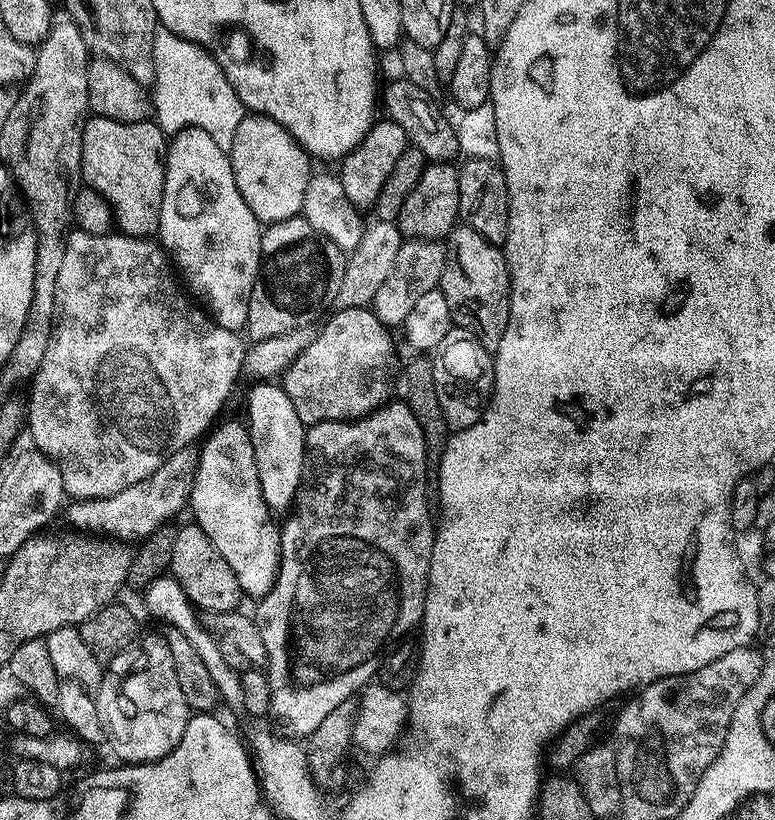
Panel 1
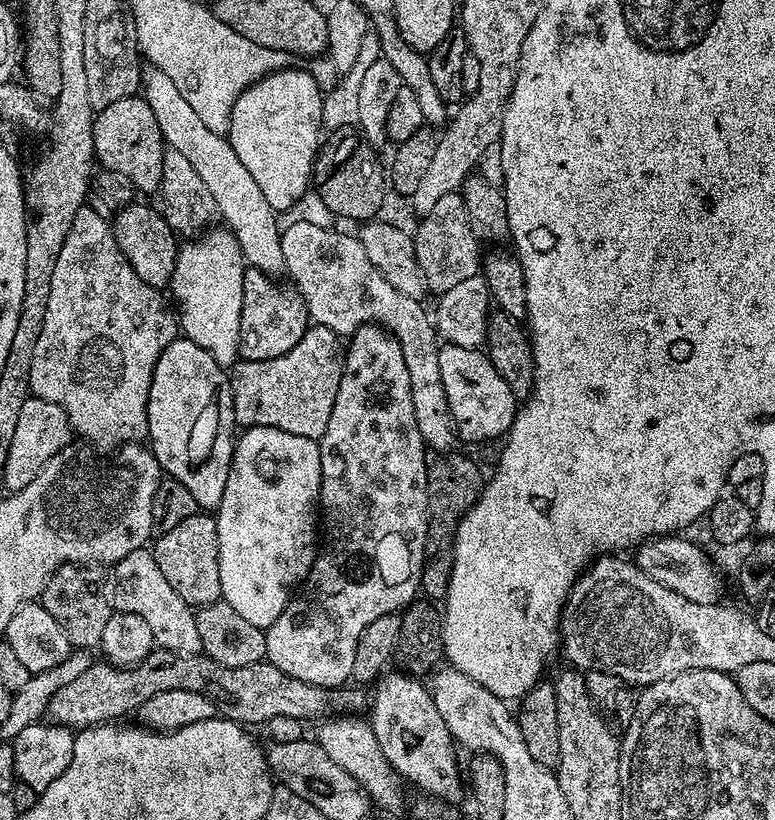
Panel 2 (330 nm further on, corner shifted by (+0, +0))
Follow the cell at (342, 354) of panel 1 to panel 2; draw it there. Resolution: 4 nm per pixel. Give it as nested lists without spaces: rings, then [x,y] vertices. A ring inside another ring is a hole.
[[[325,324],[308,327],[300,341],[290,350],[286,350],[286,354],[278,354],[278,358],[237,359],[230,369],[237,425],[241,429],[270,426],[286,430],[290,434],[298,434],[302,438],[319,441],[320,435],[326,430],[326,422],[330,422],[330,410],[334,410],[334,398],[338,398],[338,386],[342,382],[343,369],[341,337],[331,332]]]

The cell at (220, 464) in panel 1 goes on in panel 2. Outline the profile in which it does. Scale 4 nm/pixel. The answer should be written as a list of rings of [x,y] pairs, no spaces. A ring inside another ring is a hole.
[[[183,338],[170,342],[170,346],[162,350],[150,382],[146,440],[161,469],[171,479],[182,482],[182,486],[186,486],[186,490],[194,494],[194,502],[201,509],[215,510],[220,507],[222,494],[226,491],[226,478],[230,474],[232,449],[237,432],[229,373],[220,368],[218,362],[214,362],[214,358],[210,358],[206,350],[202,350],[202,346]]]

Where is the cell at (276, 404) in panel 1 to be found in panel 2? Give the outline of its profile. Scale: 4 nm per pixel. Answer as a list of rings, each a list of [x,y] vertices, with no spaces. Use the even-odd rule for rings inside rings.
[[[254,426],[243,429],[239,433],[232,449],[232,465],[230,474],[226,478],[226,491],[222,494],[220,507],[215,509],[216,525],[218,526],[218,574],[222,578],[222,599],[246,622],[251,622],[253,626],[258,626],[267,630],[276,621],[278,614],[286,610],[288,601],[292,599],[298,586],[303,585],[308,578],[308,571],[312,569],[312,563],[316,561],[318,551],[318,501],[320,499],[320,479],[322,478],[322,462],[320,461],[320,446],[317,441],[310,438],[302,438],[298,434],[290,434],[286,430],[278,430],[270,426]]]

